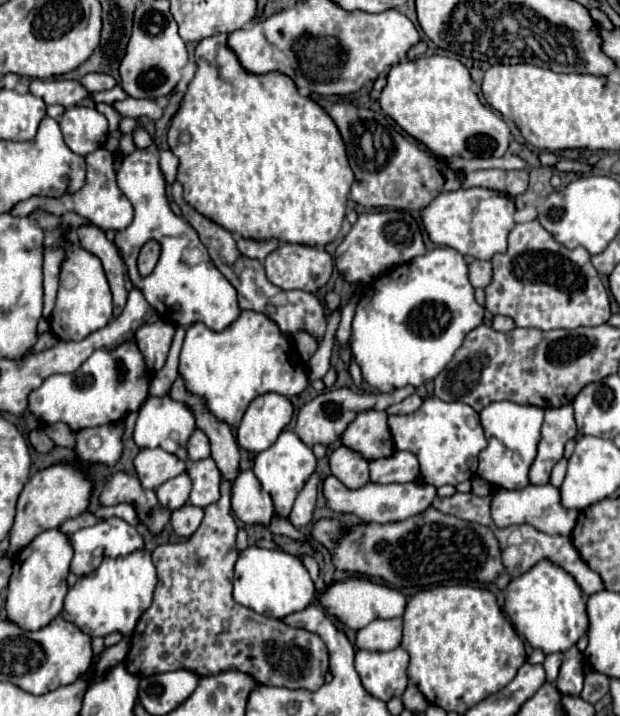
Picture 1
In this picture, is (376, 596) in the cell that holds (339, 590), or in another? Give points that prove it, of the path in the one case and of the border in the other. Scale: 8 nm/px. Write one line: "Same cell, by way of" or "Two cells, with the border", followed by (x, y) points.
Same cell, by way of (358, 595)

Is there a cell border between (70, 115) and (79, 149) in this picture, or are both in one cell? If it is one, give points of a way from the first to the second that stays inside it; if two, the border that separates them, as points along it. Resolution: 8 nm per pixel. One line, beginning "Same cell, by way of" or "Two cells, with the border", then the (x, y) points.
Same cell, by way of (79, 123)

